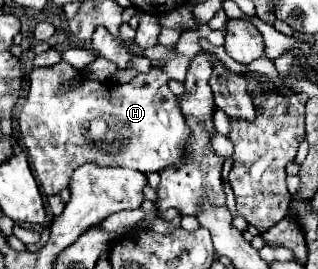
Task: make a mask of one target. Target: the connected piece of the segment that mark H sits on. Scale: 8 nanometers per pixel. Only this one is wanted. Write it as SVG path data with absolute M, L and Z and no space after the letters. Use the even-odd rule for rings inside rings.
M207 24L183 32L176 45L178 56L164 70L152 68L148 74L138 74L128 84L114 80L96 82L78 78L80 72L68 62L54 66L34 66L30 72L30 92L18 114L22 142L28 148L36 176L44 194L58 194L70 186L72 172L82 164L94 162L102 168L122 166L140 172L156 172L184 162L184 150L190 138L190 128L180 110L178 96L168 88L168 80L185 80L191 57L202 49L199 40L211 38L211 44L224 44L225 30L212 30ZM94 120L104 120L114 138L92 138L88 126Z

